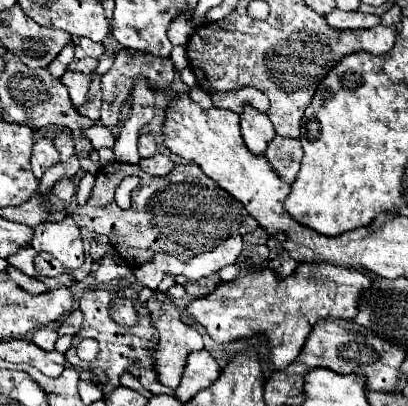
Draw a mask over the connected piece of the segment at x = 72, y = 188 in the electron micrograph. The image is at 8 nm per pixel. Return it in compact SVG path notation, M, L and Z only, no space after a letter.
M62 179L62 181L58 181L58 183L54 185L52 191L56 193L56 197L58 197L60 201L68 203L68 201L72 201L72 197L74 197L74 193L76 193L76 185L72 183L72 179Z

